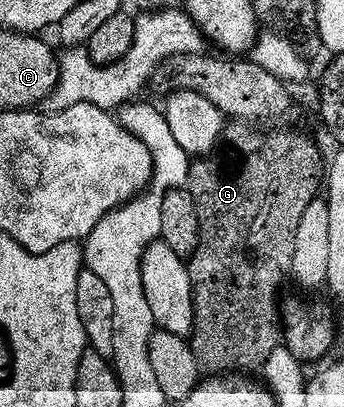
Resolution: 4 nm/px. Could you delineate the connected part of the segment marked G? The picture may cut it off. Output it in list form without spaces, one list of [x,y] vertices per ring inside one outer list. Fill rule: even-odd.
[[[245,123],[227,124],[224,130],[224,140],[213,155],[198,159],[190,166],[188,189],[194,194],[196,207],[199,209],[200,239],[199,247],[188,259],[190,278],[194,288],[194,332],[192,344],[198,360],[198,368],[206,375],[250,375],[253,369],[261,370],[274,351],[280,348],[284,341],[282,331],[282,310],[278,296],[291,280],[296,259],[296,238],[300,232],[300,223],[304,219],[304,211],[316,200],[319,200],[320,190],[324,185],[324,161],[318,145],[310,137],[302,133],[278,133],[282,131],[263,131],[261,128]]]

